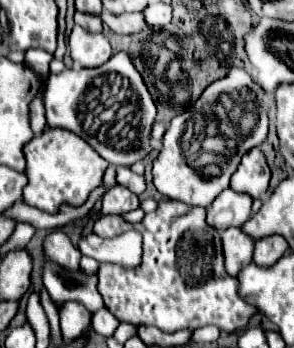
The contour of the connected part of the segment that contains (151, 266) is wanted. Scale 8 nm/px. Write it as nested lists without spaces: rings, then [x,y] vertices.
[[[161,200],[159,208],[139,224],[131,224],[121,216],[99,216],[93,224],[93,232],[103,238],[119,236],[127,230],[137,230],[143,236],[143,262],[139,268],[127,270],[115,264],[101,264],[99,268],[99,292],[105,300],[107,310],[119,320],[135,326],[157,326],[163,332],[175,332],[181,328],[201,328],[207,324],[217,326],[219,330],[233,332],[243,328],[255,308],[241,298],[237,300],[237,280],[225,274],[223,254],[221,254],[221,234],[205,222],[205,208],[185,206],[177,200]]]

